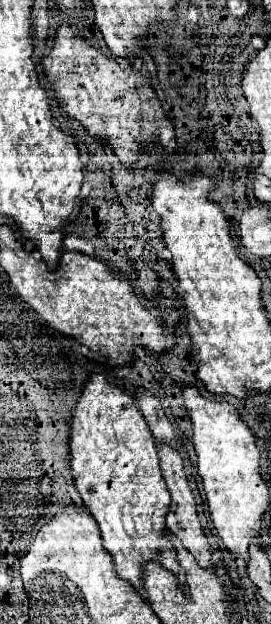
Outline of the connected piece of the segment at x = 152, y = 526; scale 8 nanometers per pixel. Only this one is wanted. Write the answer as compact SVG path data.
M92 375L86 381L86 391L82 391L82 397L76 405L74 419L72 419L72 433L70 433L70 467L72 467L72 477L74 485L84 499L84 507L92 517L96 519L102 535L102 545L104 549L112 555L116 573L120 579L132 583L136 591L142 591L142 573L144 565L150 561L158 561L162 567L172 571L178 577L178 587L182 589L184 595L188 595L188 585L182 575L182 567L176 559L176 555L164 555L170 553L174 547L170 539L166 539L166 515L170 511L170 493L166 489L160 463L158 463L158 451L154 437L138 411L134 399L126 395L122 389L108 385L104 377Z

